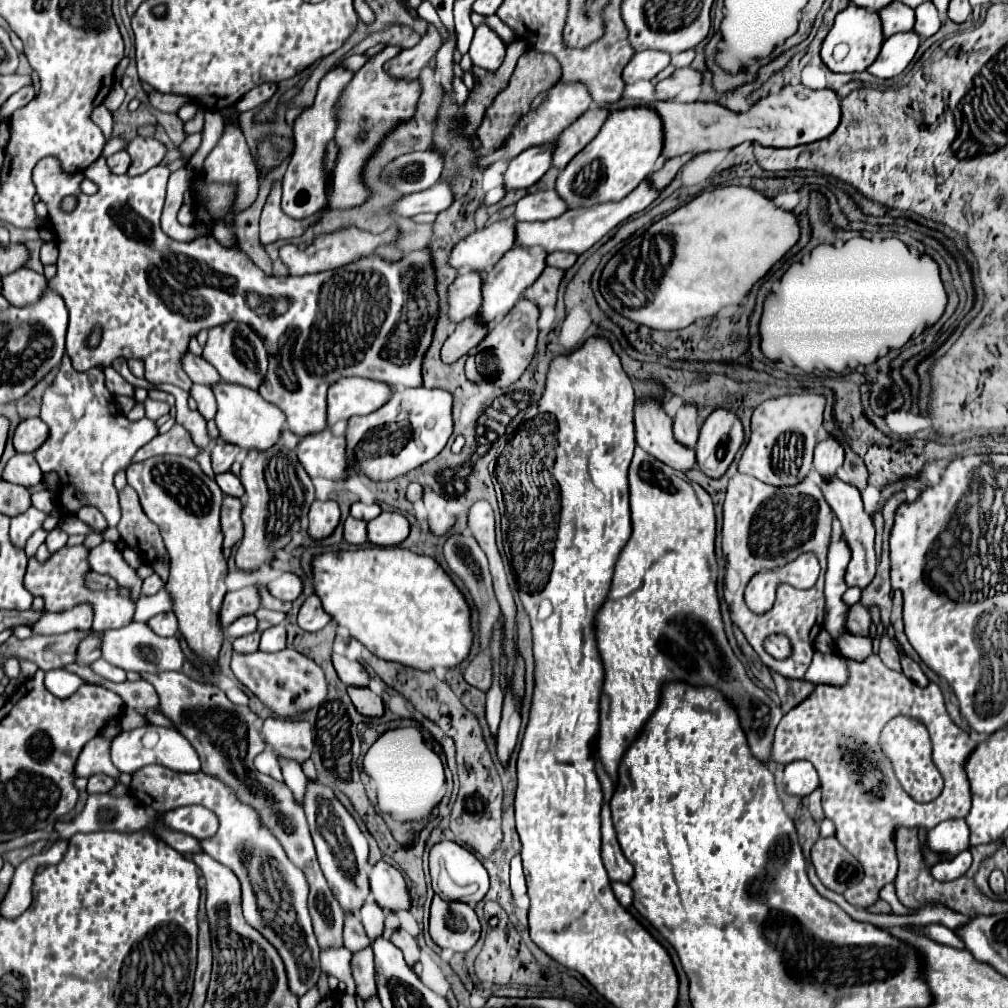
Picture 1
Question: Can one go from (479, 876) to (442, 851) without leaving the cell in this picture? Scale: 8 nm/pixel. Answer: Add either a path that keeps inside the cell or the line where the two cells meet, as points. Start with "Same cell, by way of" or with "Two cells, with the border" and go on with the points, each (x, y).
Same cell, by way of (461, 864)

